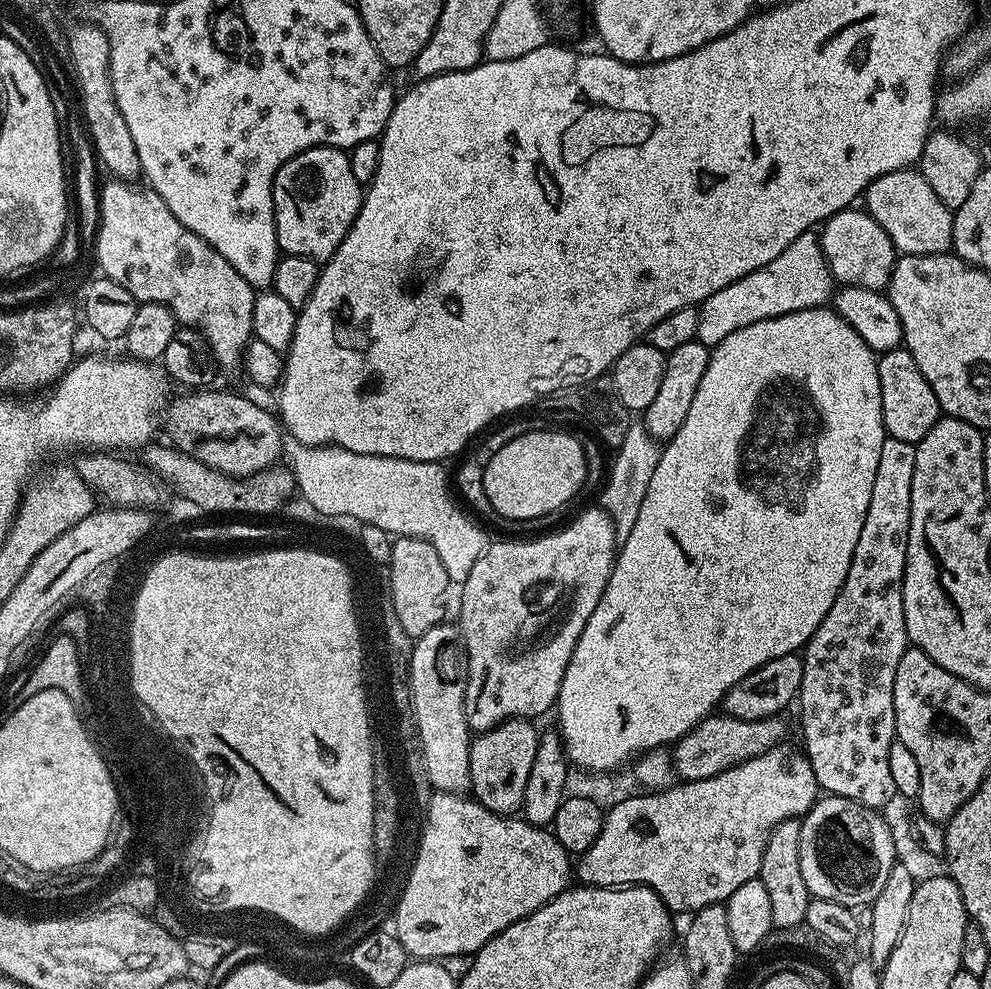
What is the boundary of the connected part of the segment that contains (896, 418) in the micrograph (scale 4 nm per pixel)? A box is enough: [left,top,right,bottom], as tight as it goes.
[878,346,942,444]

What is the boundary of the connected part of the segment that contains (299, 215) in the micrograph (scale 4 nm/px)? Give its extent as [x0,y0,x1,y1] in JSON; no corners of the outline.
[272,148,365,262]

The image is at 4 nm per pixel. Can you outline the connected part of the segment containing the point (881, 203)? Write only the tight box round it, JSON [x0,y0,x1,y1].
[862,167,953,256]

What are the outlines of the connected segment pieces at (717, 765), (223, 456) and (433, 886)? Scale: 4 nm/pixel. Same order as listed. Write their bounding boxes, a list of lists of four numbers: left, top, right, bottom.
[[670,714,785,781],[167,390,286,478],[394,792,574,961]]

